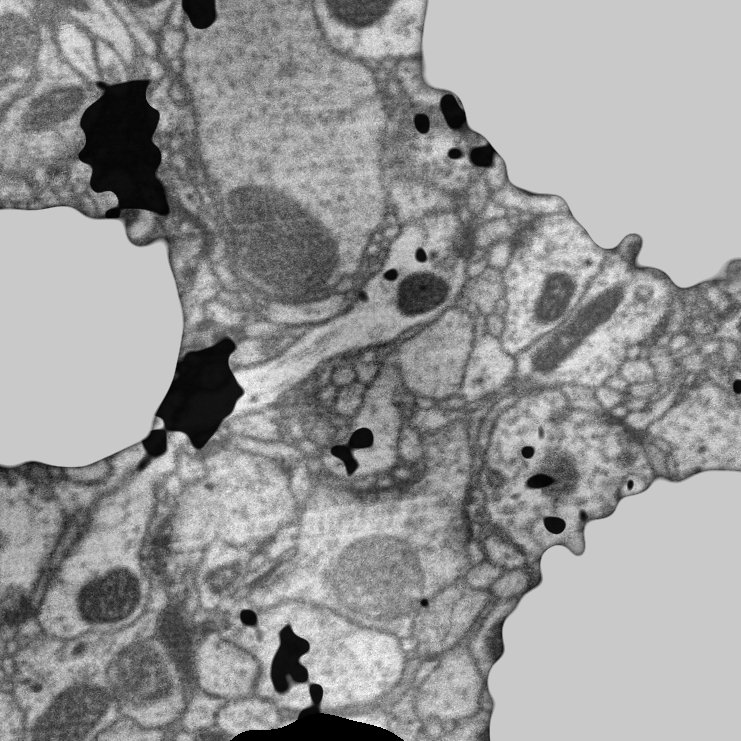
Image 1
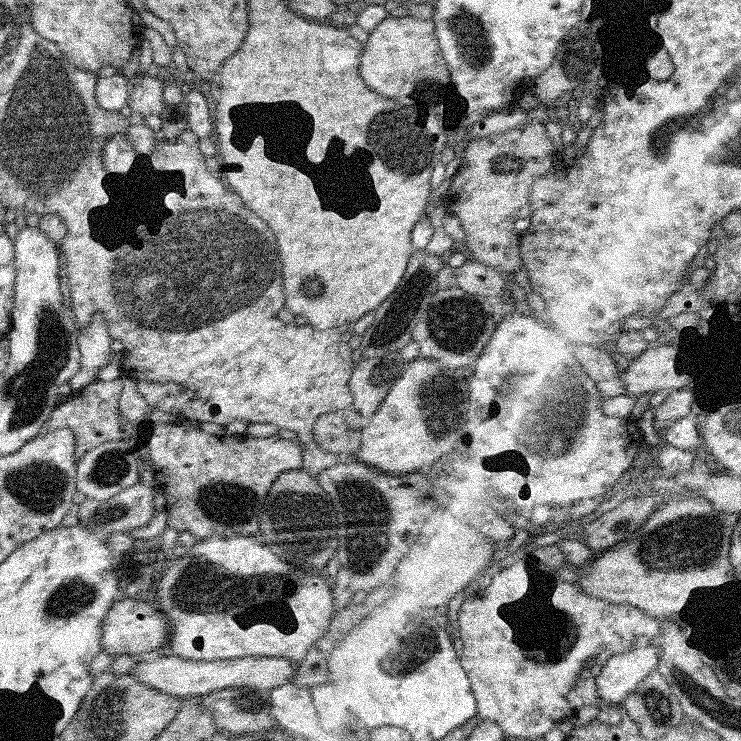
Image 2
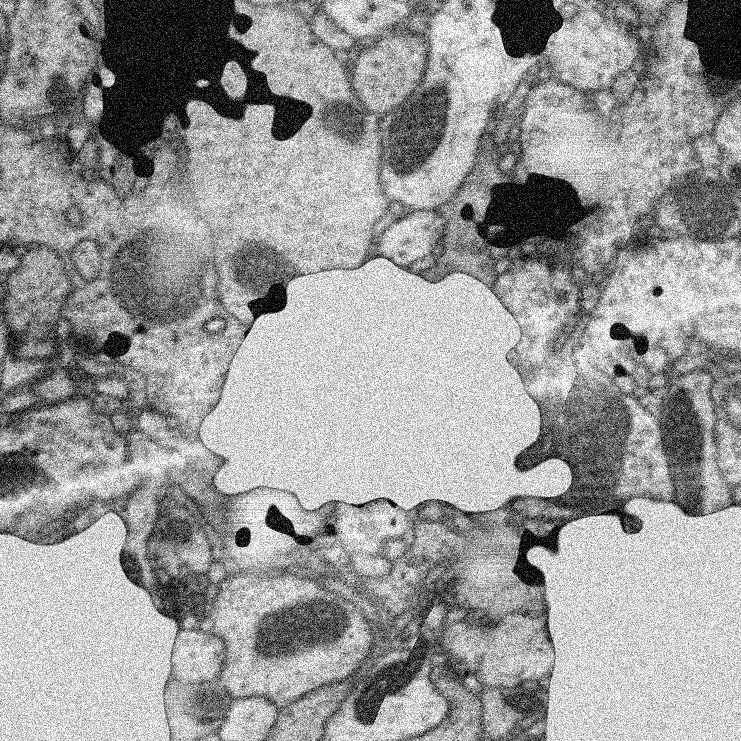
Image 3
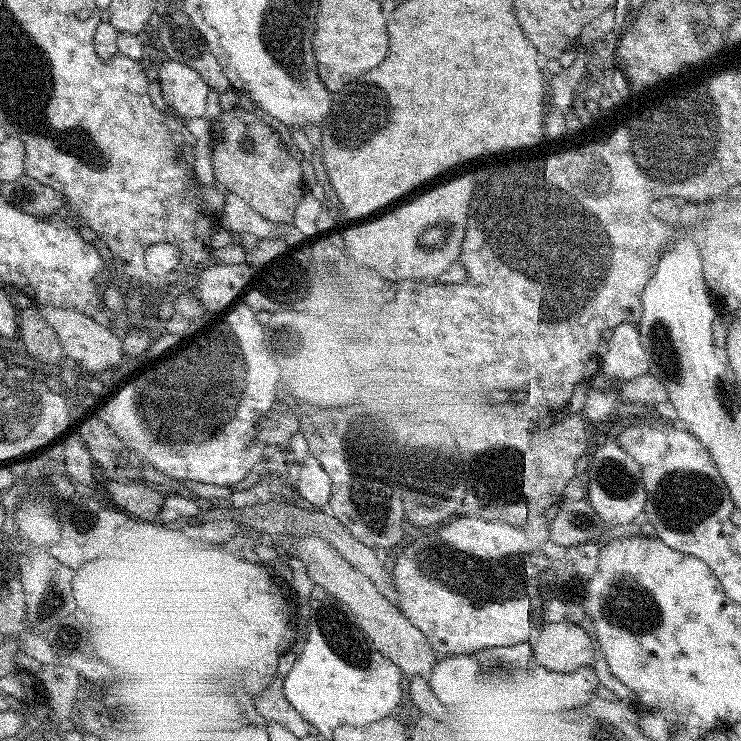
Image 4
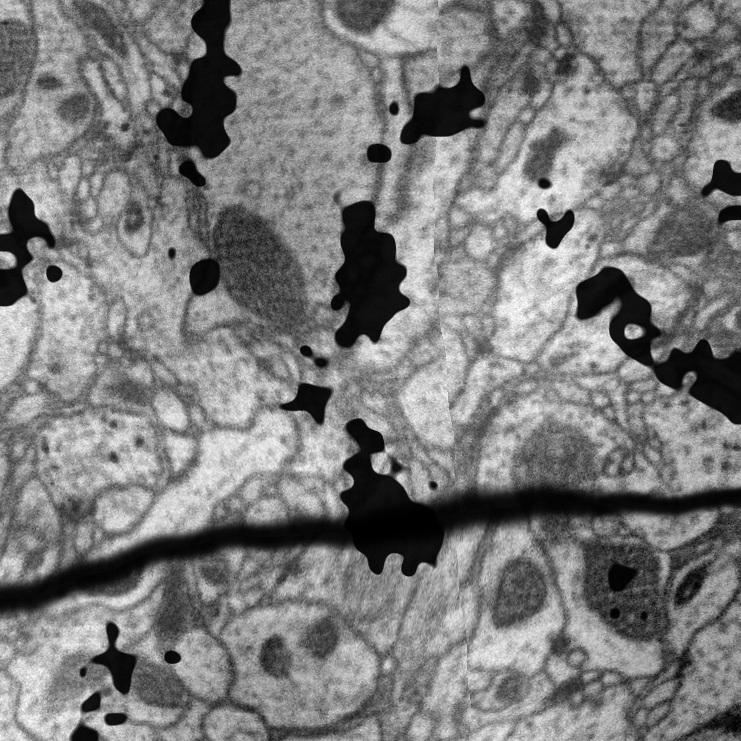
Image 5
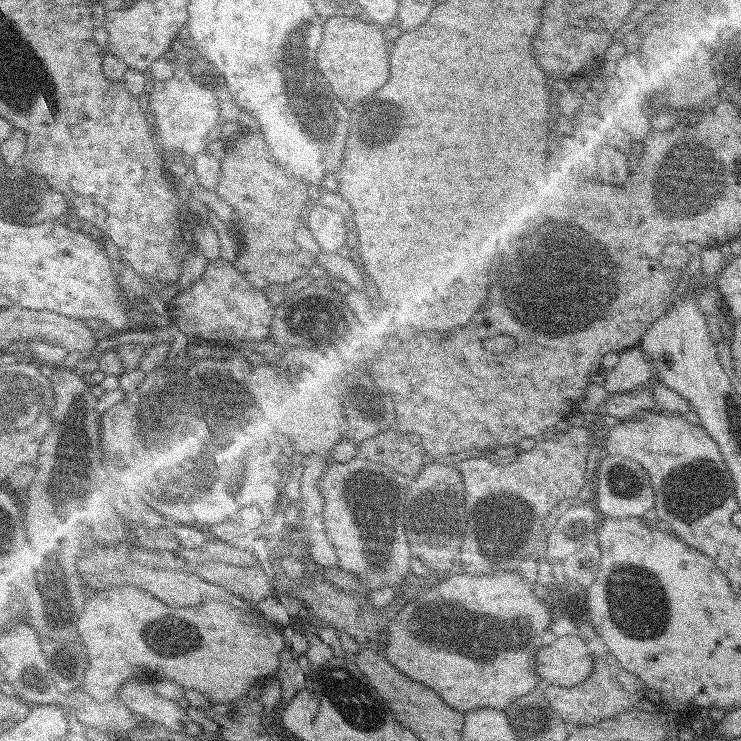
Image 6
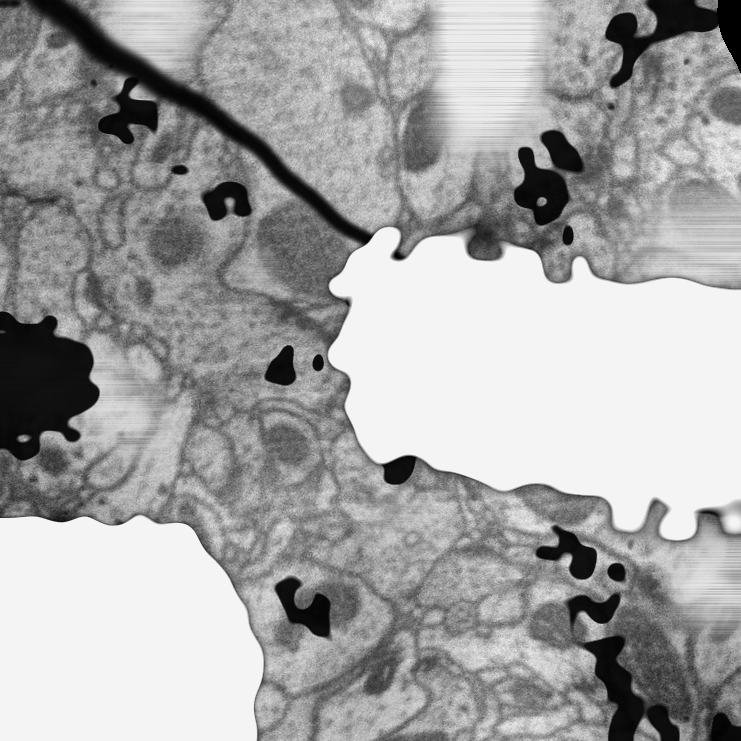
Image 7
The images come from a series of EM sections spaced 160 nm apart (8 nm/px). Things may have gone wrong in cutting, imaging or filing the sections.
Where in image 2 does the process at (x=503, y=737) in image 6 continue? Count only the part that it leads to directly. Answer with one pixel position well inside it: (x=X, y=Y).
(x=294, y=708)

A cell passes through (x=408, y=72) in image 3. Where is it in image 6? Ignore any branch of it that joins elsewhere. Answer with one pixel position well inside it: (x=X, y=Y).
(x=352, y=57)

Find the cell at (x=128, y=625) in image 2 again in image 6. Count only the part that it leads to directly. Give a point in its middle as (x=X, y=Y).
(x=474, y=640)

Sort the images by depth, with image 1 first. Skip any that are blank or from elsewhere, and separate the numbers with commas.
1, 5, 7, 3, 6, 4, 2

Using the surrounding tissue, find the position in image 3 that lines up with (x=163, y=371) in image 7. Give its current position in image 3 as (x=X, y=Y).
(x=138, y=400)

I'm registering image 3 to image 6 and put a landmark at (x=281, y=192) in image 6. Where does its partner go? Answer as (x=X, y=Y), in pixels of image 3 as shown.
(x=455, y=201)

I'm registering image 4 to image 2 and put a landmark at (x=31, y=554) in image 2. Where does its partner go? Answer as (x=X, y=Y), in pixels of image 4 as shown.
(x=685, y=571)

